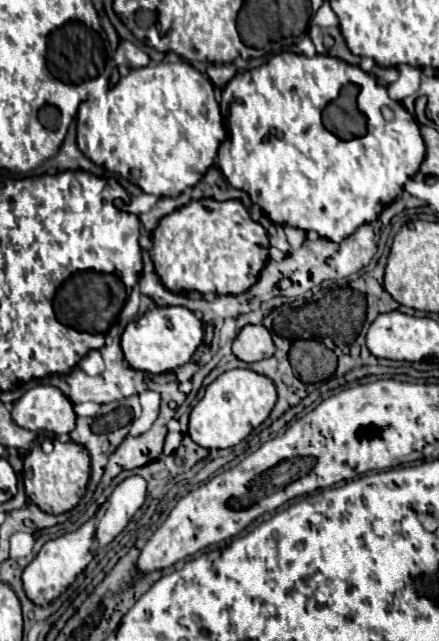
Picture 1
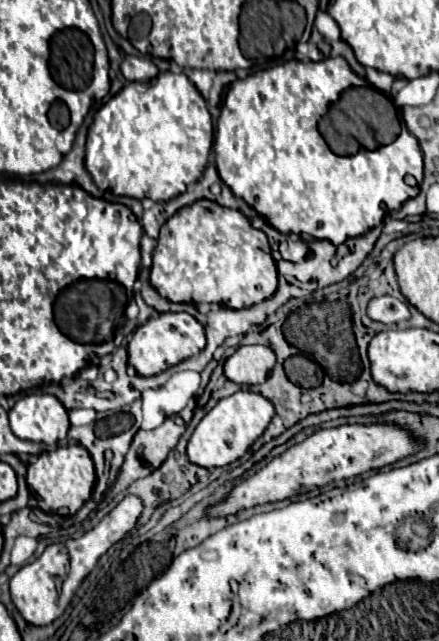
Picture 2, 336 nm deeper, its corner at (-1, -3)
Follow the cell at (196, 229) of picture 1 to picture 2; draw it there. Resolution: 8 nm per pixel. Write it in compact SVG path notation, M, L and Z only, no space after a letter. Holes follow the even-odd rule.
M198 200L192 206L180 208L160 228L158 246L154 250L154 262L150 270L150 284L160 292L160 296L164 296L170 302L192 302L192 304L218 302L220 306L232 310L248 308L270 298L276 292L278 286L276 262L270 254L266 254L271 251L266 234L262 230L255 229L242 212L230 210L210 200Z

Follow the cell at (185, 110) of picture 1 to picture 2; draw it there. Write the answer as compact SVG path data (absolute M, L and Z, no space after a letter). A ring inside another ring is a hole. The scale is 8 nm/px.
M160 72L150 82L128 82L118 92L118 96L114 96L96 112L92 128L88 130L86 170L103 192L114 192L116 196L132 196L138 200L150 198L154 202L170 200L186 192L186 188L202 176L213 143L213 120L196 86L190 84L184 74Z

